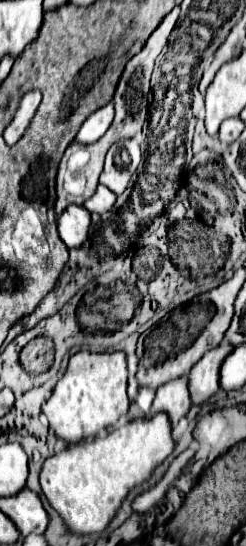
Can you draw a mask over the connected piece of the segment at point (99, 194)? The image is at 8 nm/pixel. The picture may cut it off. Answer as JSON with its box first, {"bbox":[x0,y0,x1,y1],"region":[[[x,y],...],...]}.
{"bbox":[84,185,116,215],"region":[[[98,185],[96,193],[94,193],[90,199],[84,201],[84,207],[86,207],[90,213],[102,215],[102,213],[108,213],[108,211],[114,207],[114,203],[116,203],[116,195],[114,195],[112,191],[108,191],[106,187]]]}

